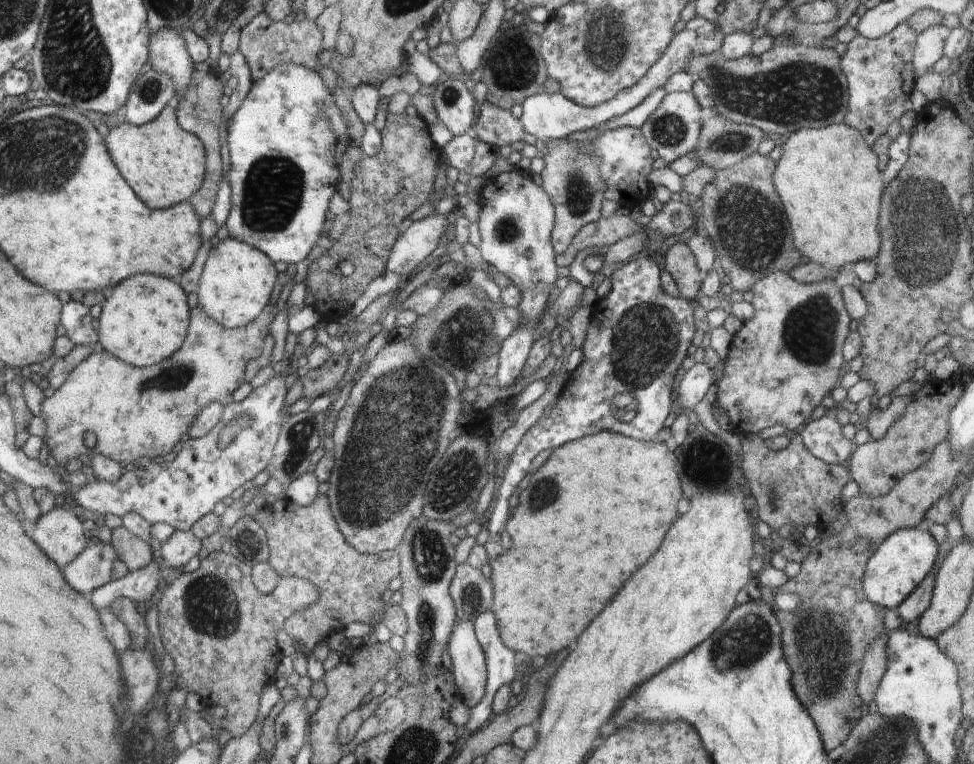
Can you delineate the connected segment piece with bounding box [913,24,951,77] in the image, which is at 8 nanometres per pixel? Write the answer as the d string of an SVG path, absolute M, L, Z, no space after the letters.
M938 24L928 27L917 36L913 67L918 77L931 70L931 66L943 56L945 38L950 34L950 31L945 25Z

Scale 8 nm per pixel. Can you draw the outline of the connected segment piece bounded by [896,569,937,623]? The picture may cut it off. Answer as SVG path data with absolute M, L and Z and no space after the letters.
M932 569L922 582L897 606L898 615L908 623L919 620L930 606L933 588L935 587L935 576Z

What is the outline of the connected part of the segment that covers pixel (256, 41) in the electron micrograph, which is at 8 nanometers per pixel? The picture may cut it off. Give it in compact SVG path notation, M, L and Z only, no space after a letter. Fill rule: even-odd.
M263 10L241 28L237 49L244 55L253 80L260 81L281 63L292 63L314 70L319 62L318 54L323 49L323 34L317 23L310 19L295 20L290 24L285 24L284 21L274 22Z

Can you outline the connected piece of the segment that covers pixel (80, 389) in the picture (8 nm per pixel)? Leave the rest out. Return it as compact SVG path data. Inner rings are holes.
M270 303L265 306L264 312L248 325L227 329L215 323L199 304L195 307L190 312L190 326L187 328L186 338L170 358L149 367L135 367L99 347L68 375L50 398L43 400L40 417L46 423L44 442L52 454L52 463L66 466L73 458L82 455L88 457L94 453L106 455L122 466L130 462L137 464L138 459L144 456L150 458L151 462L156 457L167 461L172 456L172 448L186 434L188 426L193 424L198 413L211 402L222 403L222 406L230 403L234 390L244 384L246 362L260 356L266 330L270 328L278 310L274 303ZM88 431L94 433L98 442L92 450L84 443L84 436Z

